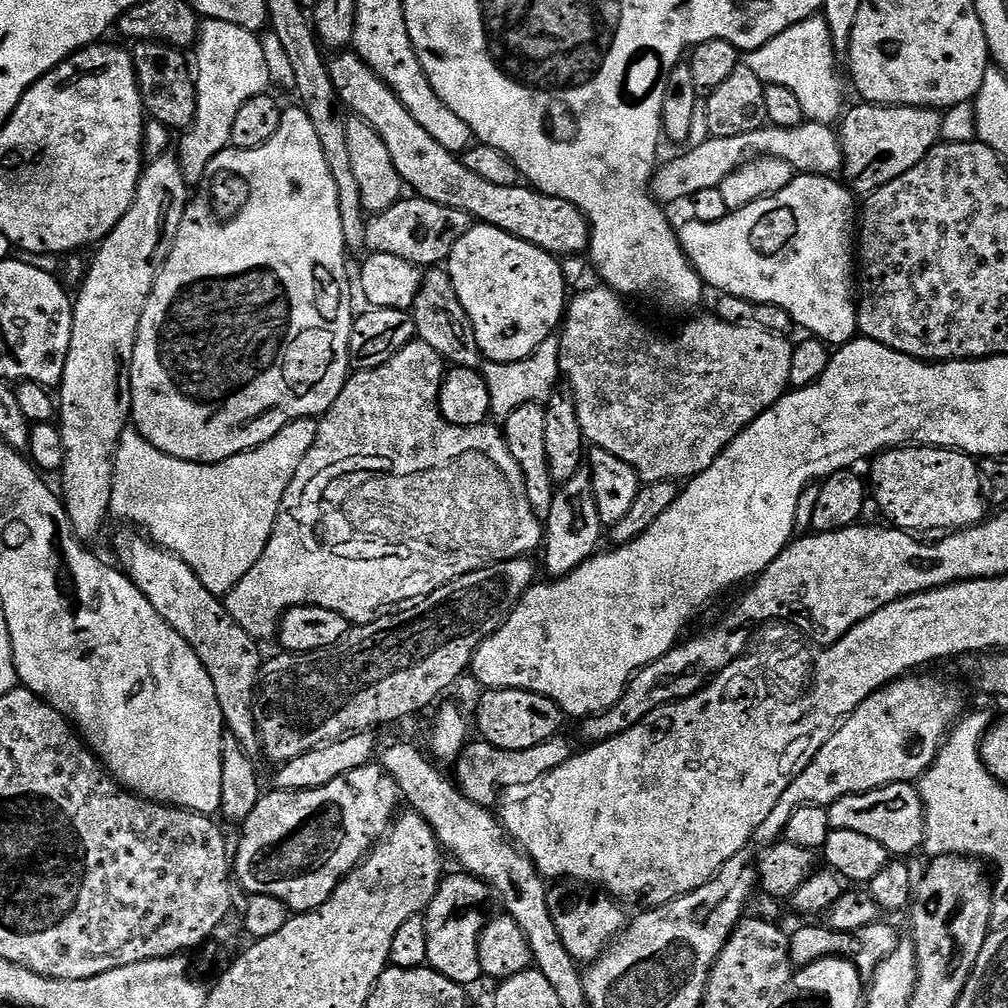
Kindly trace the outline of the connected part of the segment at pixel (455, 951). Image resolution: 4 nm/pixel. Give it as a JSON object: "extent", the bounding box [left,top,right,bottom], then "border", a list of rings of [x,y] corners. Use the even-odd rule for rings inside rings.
{"extent":[423,870,493,986],"border":[[[456,870],[453,876],[452,873],[445,875],[423,913],[426,922],[427,967],[456,984],[471,986],[476,979],[481,979],[478,942],[486,923],[484,911],[488,908],[488,899],[493,899],[493,896],[492,889],[483,880],[463,870]]]}

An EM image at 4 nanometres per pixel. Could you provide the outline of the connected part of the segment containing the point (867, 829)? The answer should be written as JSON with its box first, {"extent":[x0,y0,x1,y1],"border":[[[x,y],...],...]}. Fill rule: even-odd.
{"extent":[827,783,928,858],"border":[[[911,783],[887,784],[869,792],[855,792],[846,798],[838,798],[827,805],[832,829],[854,830],[854,834],[866,834],[874,842],[886,846],[893,857],[908,858],[924,844],[928,832],[928,820],[924,817],[924,803],[919,791]]]}

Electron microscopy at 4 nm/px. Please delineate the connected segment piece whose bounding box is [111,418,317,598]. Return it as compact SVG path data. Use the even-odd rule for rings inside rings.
M312 418L296 420L274 434L270 442L221 464L195 464L170 458L170 454L162 454L162 450L150 446L150 442L146 442L139 432L125 430L120 448L116 451L116 469L112 475L111 515L129 520L132 523L129 525L143 530L153 544L182 558L182 562L198 574L198 582L202 582L206 590L223 598L238 581L246 578L250 566L262 558L262 550L266 550L266 542L274 530L286 486L290 486L298 466L302 466L302 458L306 458L306 454L310 454L310 446L314 446L316 425L317 421Z

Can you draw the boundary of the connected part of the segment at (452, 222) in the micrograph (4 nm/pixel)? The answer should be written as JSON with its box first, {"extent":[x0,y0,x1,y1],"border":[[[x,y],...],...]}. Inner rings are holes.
{"extent":[364,198,474,270],"border":[[[401,198],[390,210],[368,216],[364,247],[369,253],[394,254],[394,258],[402,258],[424,270],[443,265],[454,250],[454,242],[466,234],[474,221],[462,210],[450,210],[450,206],[438,206],[438,202],[429,200],[411,199]]]}

